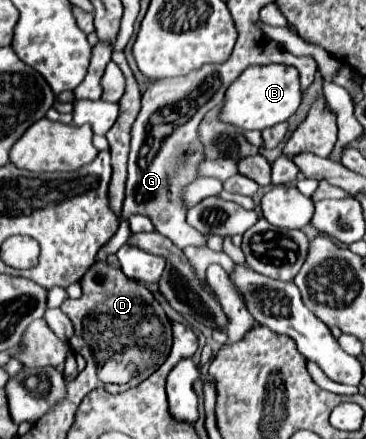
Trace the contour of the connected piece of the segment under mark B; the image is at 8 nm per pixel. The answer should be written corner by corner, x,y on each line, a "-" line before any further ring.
285,64
249,66
227,88
219,118
225,124
233,124
243,130
259,130
261,132
279,122
285,122
299,108
299,104
301,104
299,72
293,66
285,66

